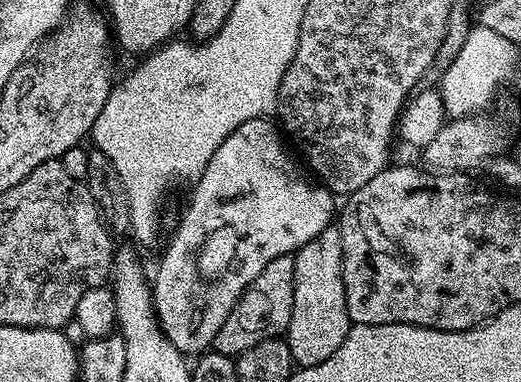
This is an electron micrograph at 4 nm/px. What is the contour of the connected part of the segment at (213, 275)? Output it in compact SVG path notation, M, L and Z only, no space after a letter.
M254 117L245 123L241 123L228 135L225 143L221 143L221 147L217 147L217 151L213 151L213 159L209 159L205 171L200 175L199 180L194 182L192 189L195 190L191 193L191 202L188 203L187 210L184 211L183 218L180 219L179 226L176 227L175 234L171 237L171 246L163 253L163 262L160 263L159 270L153 273L155 311L159 323L163 327L163 333L175 345L180 347L188 345L191 349L199 349L198 351L210 350L215 344L217 331L221 331L221 323L225 323L225 319L229 319L229 311L233 311L237 299L244 289L253 283L253 279L257 279L257 275L261 275L261 271L265 271L268 263L278 257L286 257L298 253L301 247L305 247L305 243L309 243L309 239L321 235L321 231L329 228L333 218L336 216L336 198L331 190L322 183L316 183L302 168L299 170L295 166L294 159L287 154L287 149L283 146L284 138L281 136L281 133L281 138L279 138L278 132L280 133L280 130L277 128L276 122L267 117Z

